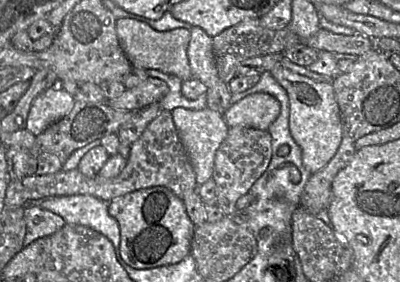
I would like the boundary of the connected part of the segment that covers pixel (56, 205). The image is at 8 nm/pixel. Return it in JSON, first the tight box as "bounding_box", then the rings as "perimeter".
{"bounding_box":[36,194,120,250],"perimeter":[[[76,194],[51,196],[36,204],[61,216],[66,224],[87,226],[103,234],[118,250],[120,228],[117,220],[108,212],[108,201],[88,194]]]}

